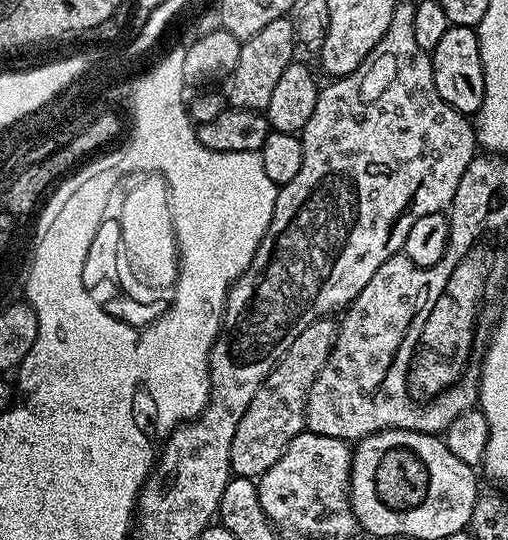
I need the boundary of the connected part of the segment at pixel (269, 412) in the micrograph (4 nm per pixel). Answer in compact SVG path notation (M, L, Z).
M326 316L315 320L315 324L307 324L299 340L291 344L284 358L261 383L259 392L255 392L255 400L251 400L247 412L243 412L243 420L239 420L235 440L231 442L231 470L234 475L260 479L267 468L271 468L271 464L283 456L287 444L291 444L291 440L306 429L309 393L337 343L339 326L333 320Z

